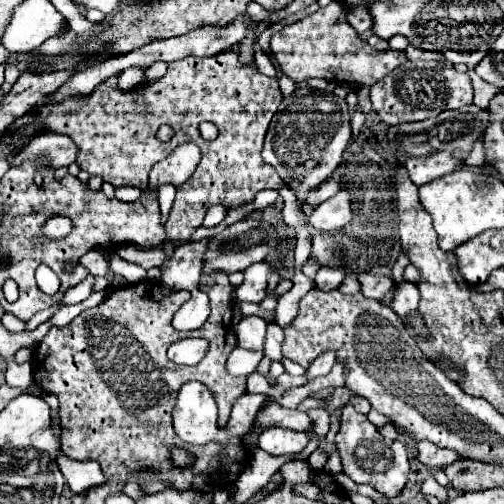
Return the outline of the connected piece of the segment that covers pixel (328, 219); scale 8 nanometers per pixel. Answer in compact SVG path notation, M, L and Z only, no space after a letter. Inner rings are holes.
M346 191L336 193L308 213L308 225L312 225L316 231L340 231L352 219L350 203L352 197Z

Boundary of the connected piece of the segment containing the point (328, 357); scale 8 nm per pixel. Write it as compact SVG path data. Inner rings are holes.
M328 351L328 353L324 353L324 355L320 355L320 357L316 357L316 359L314 359L314 363L312 363L312 365L306 369L306 373L304 373L306 381L316 379L318 375L326 375L326 373L332 369L334 361L336 361L336 355L332 355L330 351Z

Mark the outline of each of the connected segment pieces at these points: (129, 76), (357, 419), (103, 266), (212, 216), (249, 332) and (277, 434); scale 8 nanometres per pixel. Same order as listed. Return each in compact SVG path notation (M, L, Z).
M129 68L120 76L118 88L122 90L132 90L146 83L144 72L140 68Z
M344 405L342 409L336 445L342 459L342 471L356 483L368 483L388 497L396 497L404 489L410 475L410 459L406 447L400 441L382 437L376 425L372 425L366 415L356 413L352 405Z
M92 249L92 251L88 251L86 255L82 255L80 257L80 263L92 273L92 275L108 275L110 277L110 287L120 287L120 285L126 285L126 279L122 279L122 277L118 277L118 275L114 275L112 271L110 271L110 267L108 267L108 261L102 257L102 253L98 251L98 249Z
M220 205L210 207L208 213L206 213L206 217L204 217L203 226L211 228L214 227L214 225L218 225L218 223L224 219L224 215L226 215L226 209L224 209L224 207L220 207Z
M244 317L236 325L238 345L248 351L264 351L264 335L266 335L266 321L260 317Z
M278 427L262 431L258 437L258 447L270 455L290 455L302 451L306 443L308 437L304 433L292 429L278 429Z

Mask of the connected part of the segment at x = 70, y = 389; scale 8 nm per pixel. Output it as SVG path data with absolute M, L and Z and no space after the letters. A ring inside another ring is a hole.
M214 271L210 275L202 273L200 279L200 291L208 293L212 297L210 303L210 317L208 321L196 329L196 331L176 331L172 327L172 317L178 311L178 307L182 307L182 303L186 303L190 299L190 291L172 291L172 293L164 293L160 281L152 281L152 291L148 283L136 283L136 285L128 285L122 289L112 291L98 307L90 309L88 315L78 315L72 325L66 327L50 327L50 331L46 333L46 337L36 345L34 355L32 355L32 375L34 375L34 383L44 391L44 393L54 393L60 401L60 427L62 427L62 449L66 451L68 457L78 459L78 461L86 461L86 459L94 459L102 465L102 471L108 479L122 479L134 471L134 469L144 469L146 465L154 463L154 469L162 471L162 479L164 481L174 481L178 483L178 469L172 467L170 463L170 449L184 449L188 453L194 455L194 473L210 473L210 475L230 475L230 481L216 481L218 485L230 485L238 479L238 475L244 469L244 463L248 461L246 451L242 447L240 441L232 441L228 447L228 453L222 455L222 449L216 441L210 441L206 445L188 445L182 439L176 437L174 427L172 427L172 405L178 393L178 387L190 379L202 381L208 385L208 389L216 395L218 401L218 427L224 427L224 423L228 421L232 403L236 397L240 397L246 391L246 379L236 379L230 377L226 373L226 357L230 355L230 351L236 347L236 339L234 339L234 325L232 325L232 293L236 291L236 287L232 287L232 283L228 281L228 275L224 271ZM184 337L204 337L210 341L210 359L202 359L196 367L182 367L172 363L166 357L166 349L170 347L170 343L184 339ZM130 461L130 469L122 469L122 465Z

